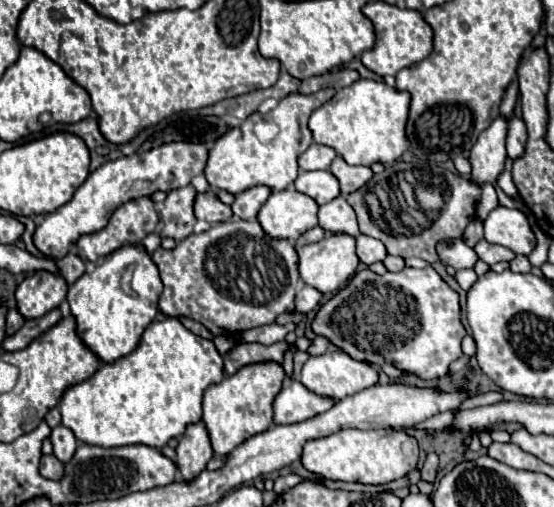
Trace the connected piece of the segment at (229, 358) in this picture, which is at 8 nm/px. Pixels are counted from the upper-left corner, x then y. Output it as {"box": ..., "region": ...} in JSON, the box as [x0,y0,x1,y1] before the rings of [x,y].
{"box":[223,341,287,375],"region":[[[239,341],[231,351],[223,355],[223,369],[227,375],[233,375],[239,367],[259,361],[277,361],[283,363],[283,353],[287,349],[287,343],[279,341],[273,345],[261,345],[261,343],[245,343]]]}

